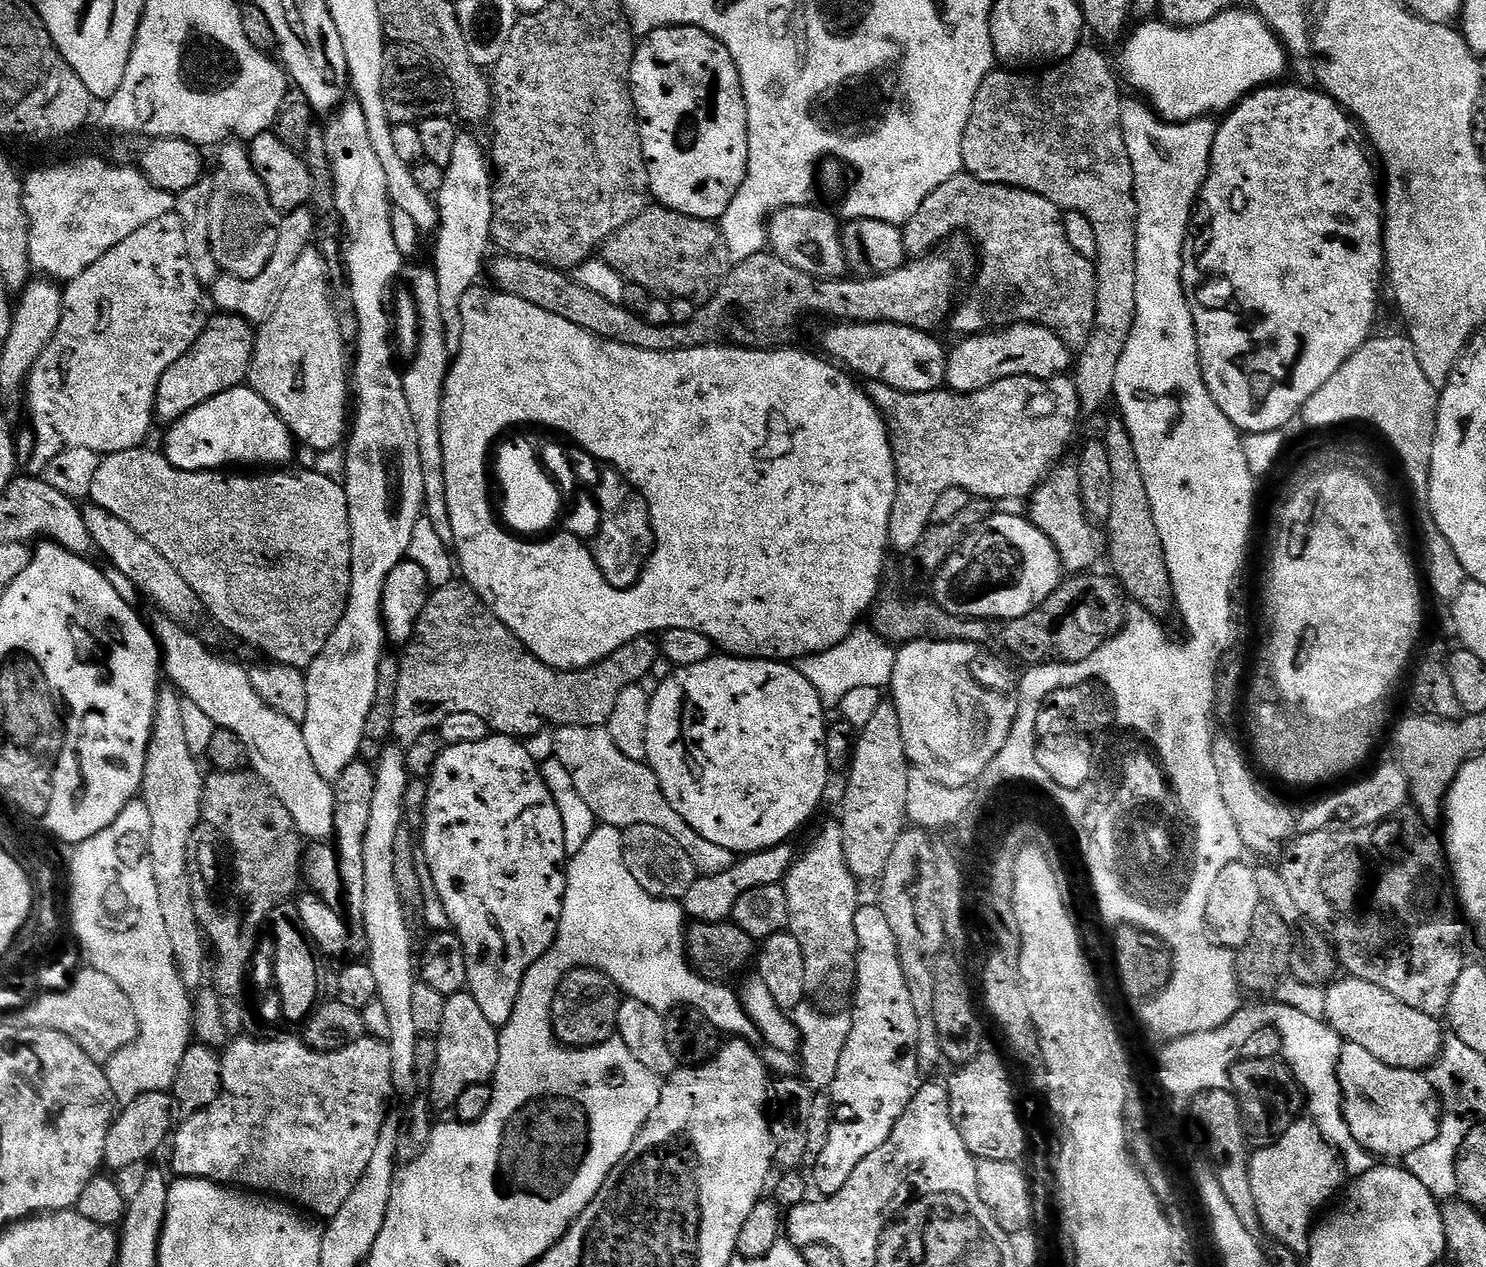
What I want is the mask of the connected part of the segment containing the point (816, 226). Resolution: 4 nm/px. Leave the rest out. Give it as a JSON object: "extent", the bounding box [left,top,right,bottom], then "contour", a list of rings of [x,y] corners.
{"extent":[766,207,850,280],"contour":[[[812,207],[782,208],[775,212],[766,228],[767,247],[772,255],[782,258],[786,266],[794,266],[794,270],[802,270],[802,274],[810,274],[820,280],[839,280],[850,268],[844,253],[841,221],[836,221],[820,208]]]}

